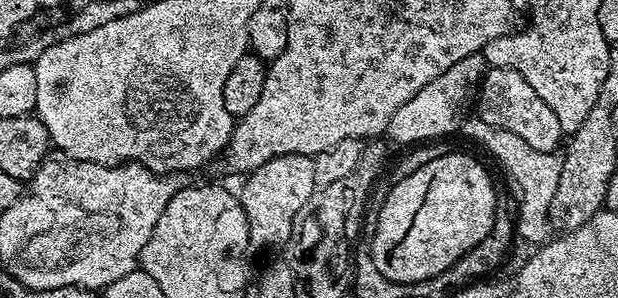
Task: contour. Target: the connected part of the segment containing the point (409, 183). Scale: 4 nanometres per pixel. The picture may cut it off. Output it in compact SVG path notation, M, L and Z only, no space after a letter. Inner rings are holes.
M441 154L403 175L386 192L373 226L373 262L397 282L429 278L480 246L496 214L497 190L484 164L469 154Z

